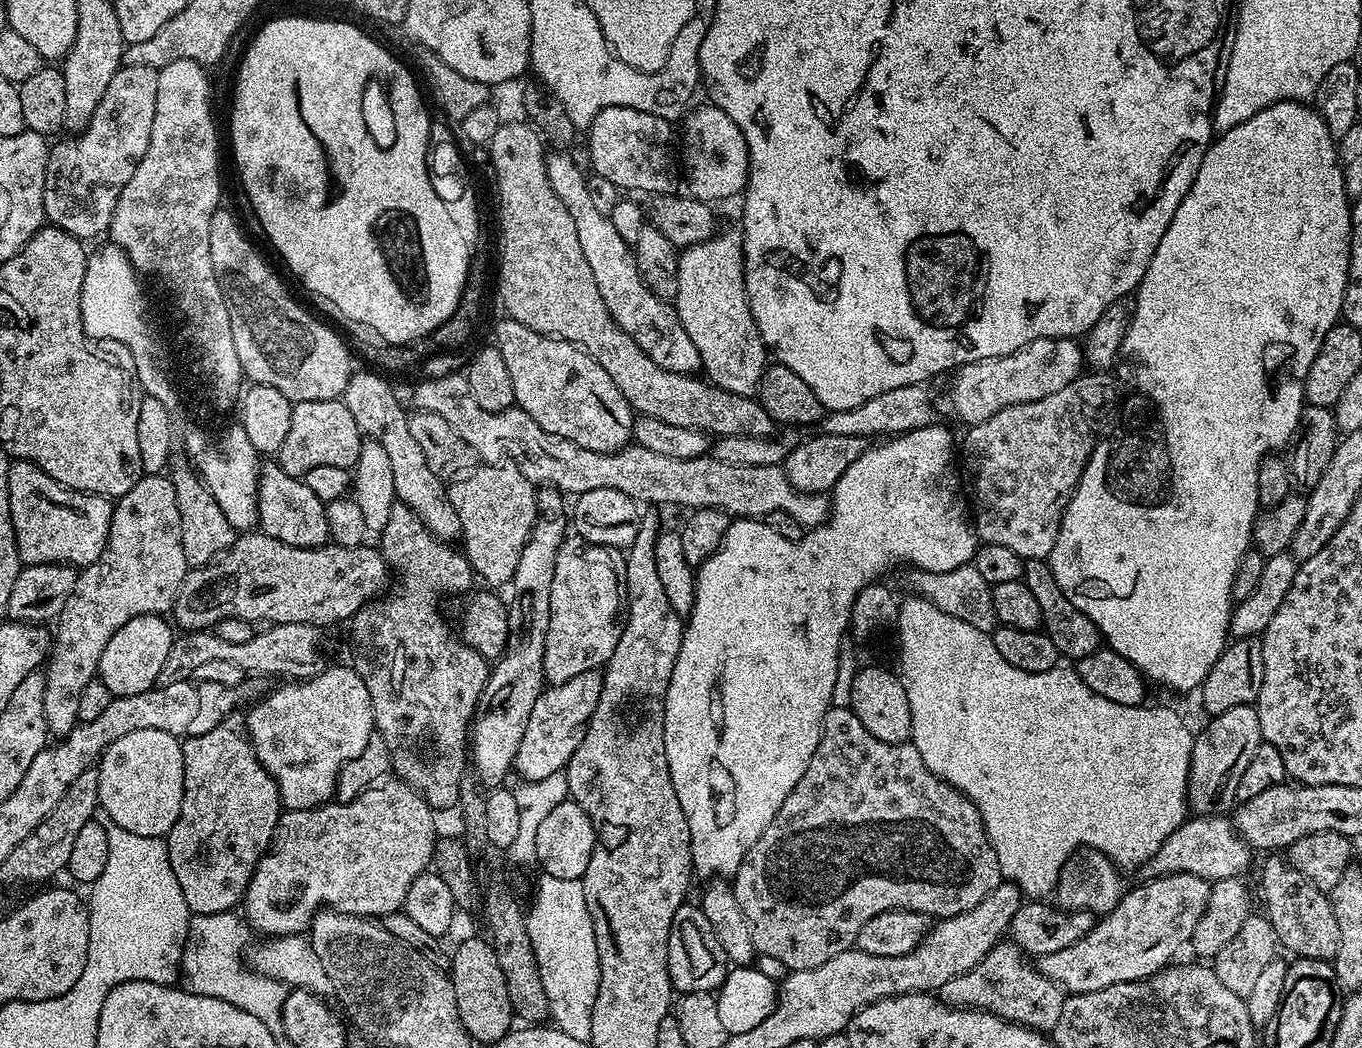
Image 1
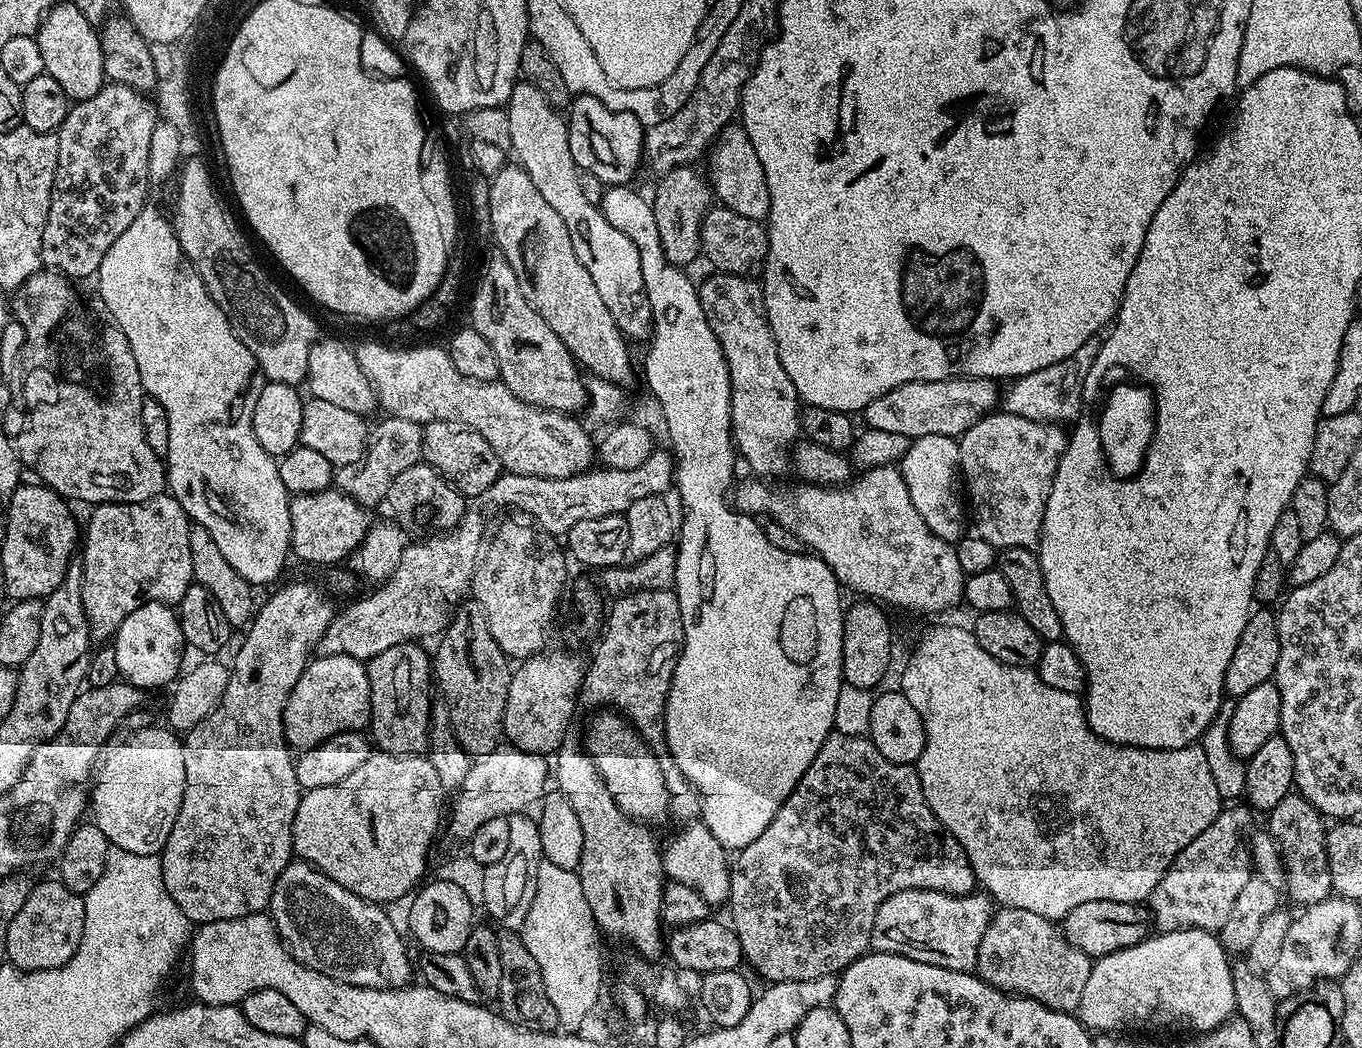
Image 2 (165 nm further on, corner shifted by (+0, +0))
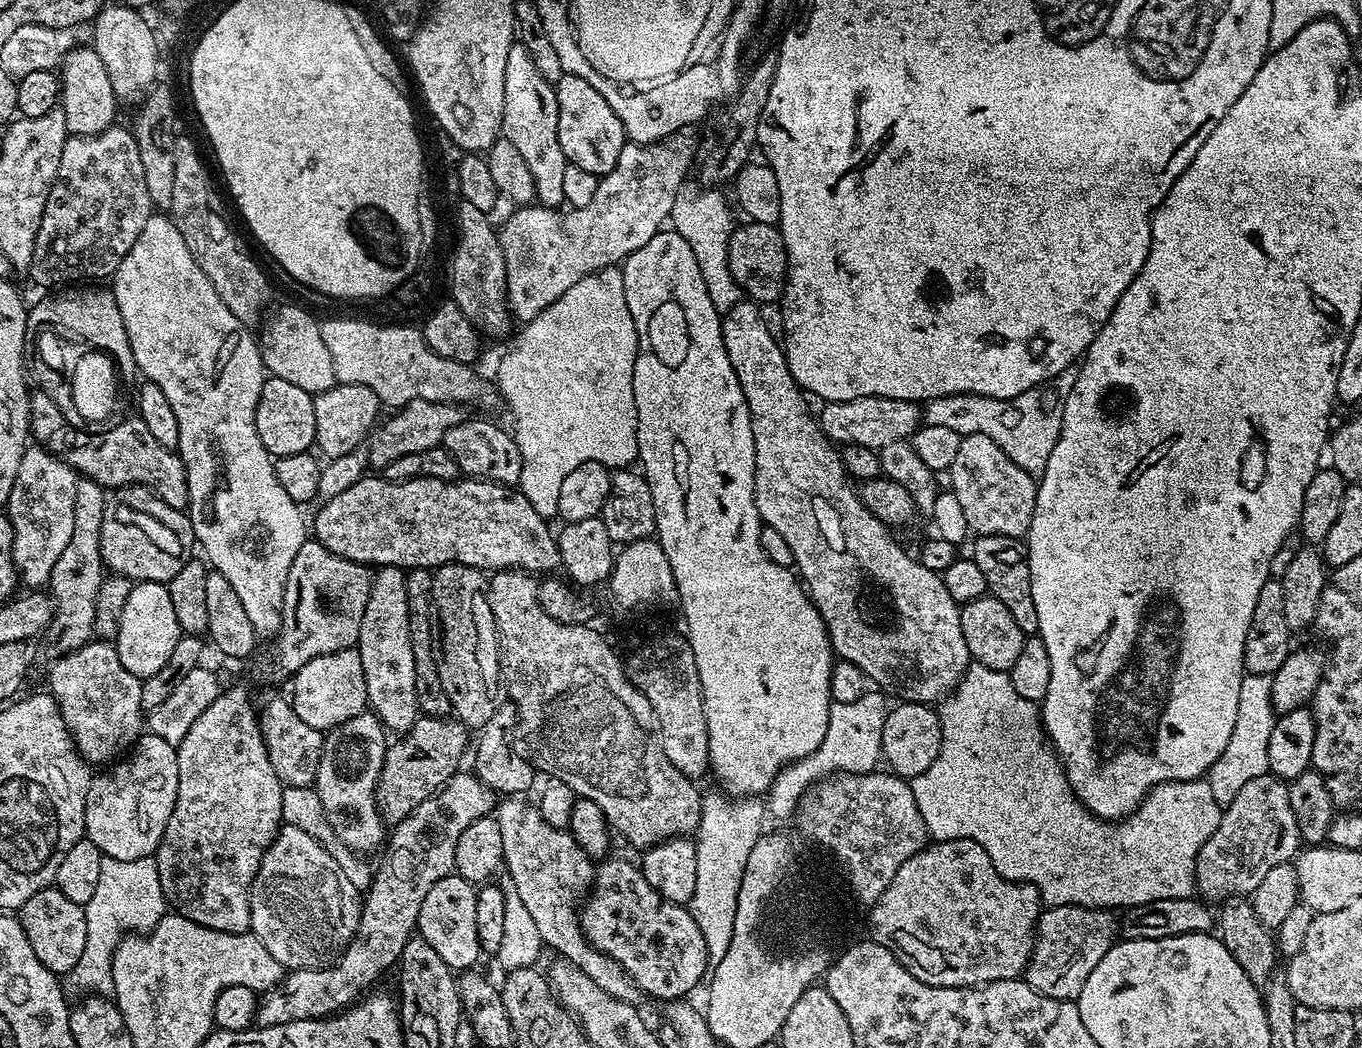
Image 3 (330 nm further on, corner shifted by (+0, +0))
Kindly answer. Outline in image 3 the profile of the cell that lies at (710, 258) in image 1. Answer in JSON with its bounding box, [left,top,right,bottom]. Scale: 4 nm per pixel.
[722,298,970,705]

